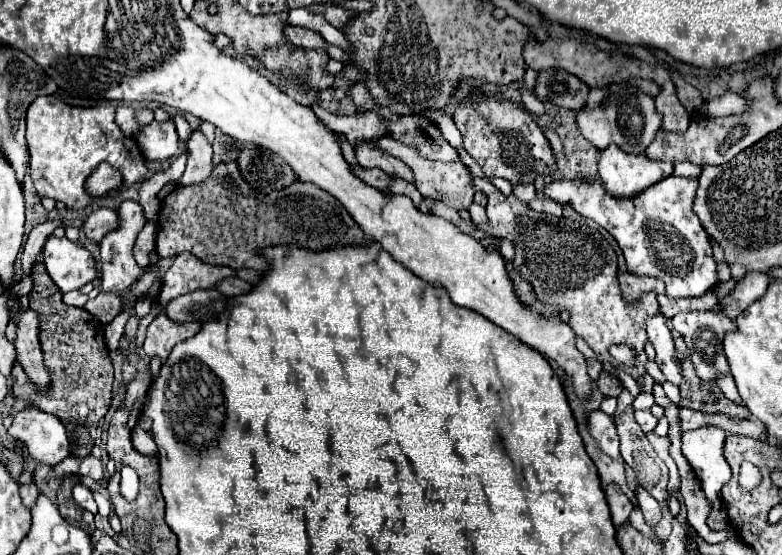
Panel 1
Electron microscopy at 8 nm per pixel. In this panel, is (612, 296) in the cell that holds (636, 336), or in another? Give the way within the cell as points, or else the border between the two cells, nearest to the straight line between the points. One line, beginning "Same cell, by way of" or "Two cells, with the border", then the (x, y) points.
Same cell, by way of (619, 319)

